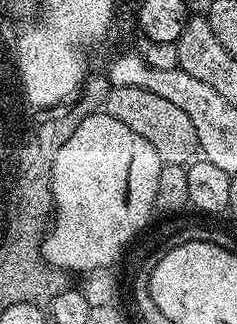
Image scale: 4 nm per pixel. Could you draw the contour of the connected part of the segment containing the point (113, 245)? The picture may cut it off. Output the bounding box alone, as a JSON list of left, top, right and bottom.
[43,113,162,273]

